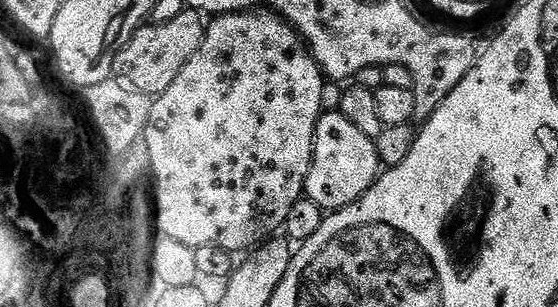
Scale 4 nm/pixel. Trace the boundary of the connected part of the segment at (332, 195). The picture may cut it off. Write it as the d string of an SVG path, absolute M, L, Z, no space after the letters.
M340 111L322 112L315 127L313 162L307 171L304 196L319 203L319 207L323 210L342 209L359 200L375 184L382 169L383 166L377 154L377 143L374 138L363 135L363 131L359 131L359 127L355 127L355 123L351 123L351 119L347 119Z

